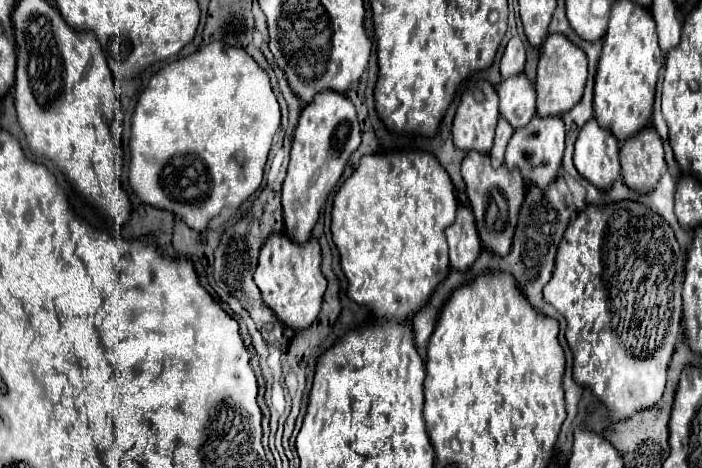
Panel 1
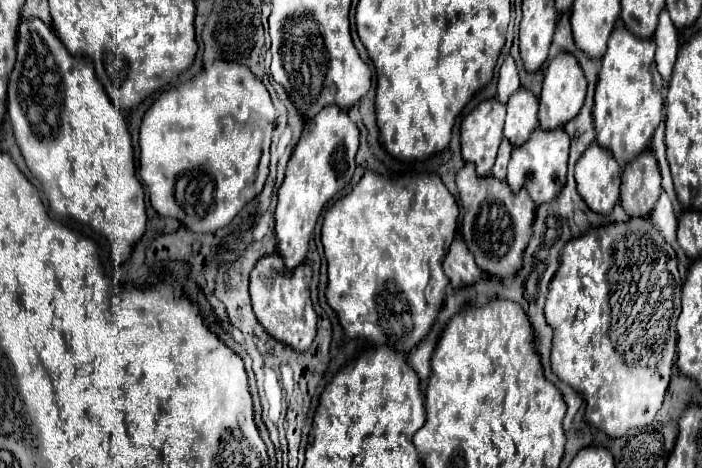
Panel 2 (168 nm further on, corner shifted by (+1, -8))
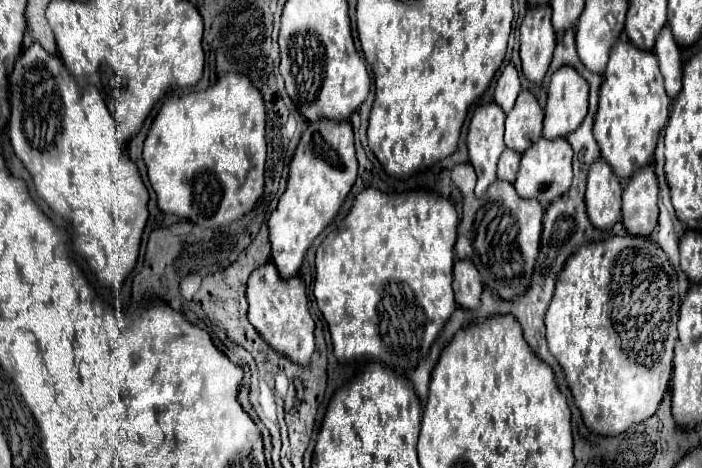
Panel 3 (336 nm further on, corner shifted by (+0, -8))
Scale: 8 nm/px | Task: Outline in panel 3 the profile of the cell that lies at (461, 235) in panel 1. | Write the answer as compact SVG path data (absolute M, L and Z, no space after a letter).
M456 260L454 262L454 294L456 302L462 308L476 310L480 308L480 296L482 296L482 282L478 276L478 270L470 260Z

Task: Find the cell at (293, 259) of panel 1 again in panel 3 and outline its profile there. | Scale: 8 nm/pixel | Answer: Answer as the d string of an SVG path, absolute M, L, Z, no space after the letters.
M268 262L250 274L246 300L248 300L248 320L258 330L262 340L288 360L296 362L298 366L306 366L314 352L314 320L308 312L304 282L298 276L288 280L280 278L276 266Z

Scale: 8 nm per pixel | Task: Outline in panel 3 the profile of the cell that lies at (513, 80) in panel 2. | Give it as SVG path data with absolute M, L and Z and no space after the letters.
M510 64L504 68L504 72L498 78L494 100L508 114L512 110L516 98L518 98L518 92L520 92L520 78L518 78L516 68Z

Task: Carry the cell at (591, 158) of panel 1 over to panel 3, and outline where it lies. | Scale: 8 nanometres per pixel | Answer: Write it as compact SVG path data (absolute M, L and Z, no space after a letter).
M600 158L588 172L586 186L586 210L590 222L598 230L610 230L620 218L622 186L612 168Z

